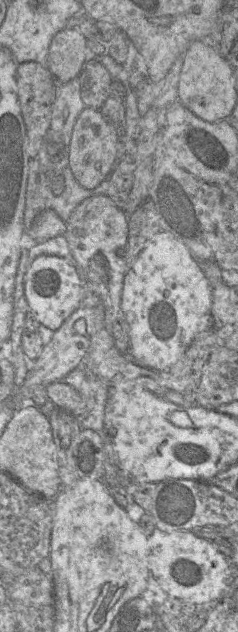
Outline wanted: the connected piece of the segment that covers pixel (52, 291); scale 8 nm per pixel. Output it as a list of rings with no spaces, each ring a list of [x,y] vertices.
[[[39,255],[26,270],[24,295],[29,311],[34,314],[40,324],[52,331],[57,330],[81,306],[82,286],[78,267],[74,262],[56,255]]]

